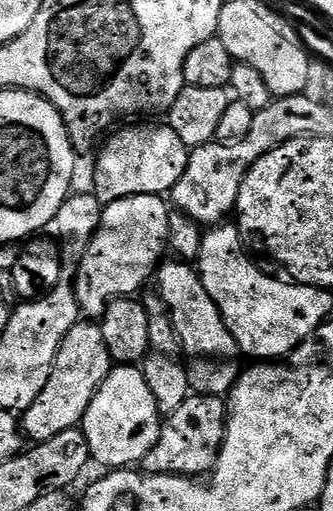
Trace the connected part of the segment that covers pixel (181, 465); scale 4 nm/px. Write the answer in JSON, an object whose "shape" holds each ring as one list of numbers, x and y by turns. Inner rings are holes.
{"shape":[[189,395,180,408,166,416,160,425,160,441,146,454,142,468,148,474,175,474,203,477,211,473,220,457,226,431,226,404,218,396]]}

